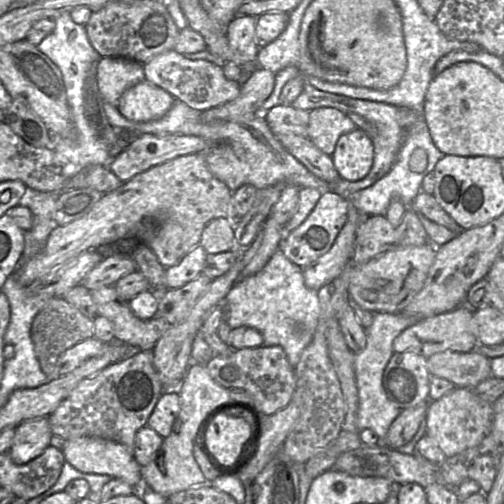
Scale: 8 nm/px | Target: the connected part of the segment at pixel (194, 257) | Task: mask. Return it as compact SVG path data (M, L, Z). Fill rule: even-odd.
M200 244L193 247L178 264L166 269L167 289L180 288L196 279L202 273L208 256Z

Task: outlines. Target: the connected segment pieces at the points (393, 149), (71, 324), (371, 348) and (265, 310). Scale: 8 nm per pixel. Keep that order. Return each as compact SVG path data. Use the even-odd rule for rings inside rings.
M306 78L303 91L290 105L296 109L307 111L311 111L316 108L328 107L335 108L345 113L355 113L363 117L372 126L373 137L371 141L374 149L373 164L370 171L364 178L357 181L348 181L339 178L334 183L328 183L315 175L308 175L307 183L295 183L301 188L315 188L320 191L321 194L334 192L346 199L351 199L354 194L373 185L390 171L410 127L416 121L423 118L422 113L407 107L395 106L382 102L353 99L342 95L323 92L307 83Z
M53 297L36 314L31 325L31 339L41 370L48 379L59 377L57 367L59 356L68 348L93 337L93 329L93 320L84 316L63 297Z
M373 312L373 323L365 329L366 347L358 354L354 354L354 370L358 389L358 431L365 428L372 429L384 441L391 423L401 412L399 406L388 398L383 387L384 369L394 353L395 338L407 327L419 321L418 318L406 315L403 312Z
M277 249L268 263L258 273L238 282L225 297L225 320L231 329L248 326L258 330L263 337L263 346L281 346L292 367L298 364L303 350L311 342L318 326L321 313L317 291L308 288L304 282L302 268L289 261Z

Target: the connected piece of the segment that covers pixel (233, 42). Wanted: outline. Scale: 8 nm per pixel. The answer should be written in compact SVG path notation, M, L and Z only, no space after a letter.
M237 15L226 28L228 43L243 58L243 63L256 61L259 47L255 43L255 22L255 16Z

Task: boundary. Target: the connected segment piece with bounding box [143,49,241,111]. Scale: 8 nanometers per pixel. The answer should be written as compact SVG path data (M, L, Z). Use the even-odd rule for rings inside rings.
M174 49L158 54L143 64L145 80L155 84L175 99L179 99L196 110L207 110L236 99L240 93L240 83L225 77L222 63L208 60L190 60Z

